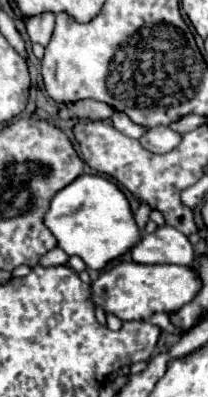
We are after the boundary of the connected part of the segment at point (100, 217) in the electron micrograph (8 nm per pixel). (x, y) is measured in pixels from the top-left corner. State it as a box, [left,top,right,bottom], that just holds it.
[45,174,141,270]

